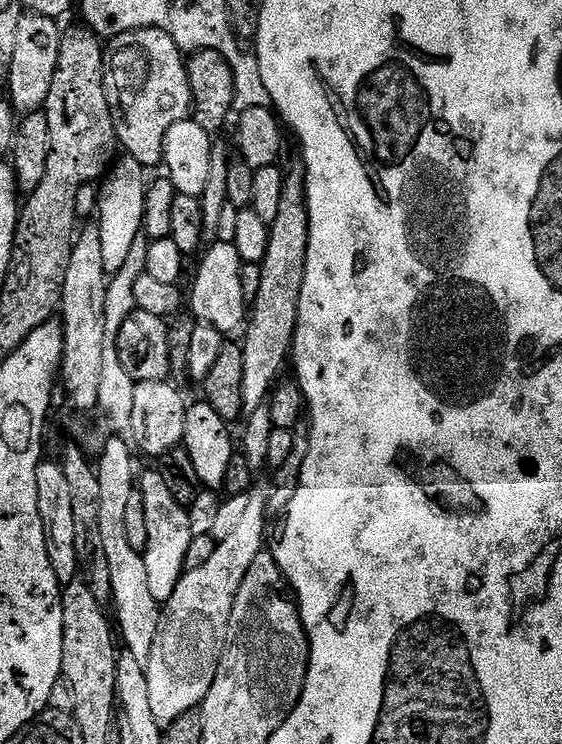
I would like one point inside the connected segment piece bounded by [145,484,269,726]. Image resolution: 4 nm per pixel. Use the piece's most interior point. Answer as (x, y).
(192, 633)

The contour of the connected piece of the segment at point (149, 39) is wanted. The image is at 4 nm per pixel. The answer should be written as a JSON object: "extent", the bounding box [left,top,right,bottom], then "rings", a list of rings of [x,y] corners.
{"extent":[104,28,192,170],"rings":[[[157,28],[111,37],[110,48],[104,65],[104,89],[116,123],[119,147],[146,170],[152,170],[155,164],[164,163],[164,143],[170,128],[189,119],[192,110],[185,53],[170,34]]]}

